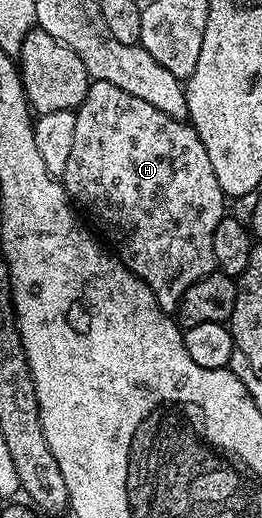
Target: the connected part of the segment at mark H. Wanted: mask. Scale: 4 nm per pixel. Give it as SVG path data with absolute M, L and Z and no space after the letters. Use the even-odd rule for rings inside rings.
M104 81L91 82L85 99L75 110L75 118L77 128L73 135L73 148L69 154L69 163L65 163L65 171L61 178L68 197L84 214L87 212L91 216L90 224L100 234L103 232L107 236L106 244L108 246L115 245L114 252L119 260L126 269L133 271L133 275L137 275L146 283L149 291L153 291L160 307L165 312L174 314L178 310L185 291L189 291L189 287L193 287L193 283L197 283L197 279L216 272L213 259L213 231L217 231L217 223L221 223L221 219L225 216L225 209L223 209L225 198L217 183L217 175L213 175L213 163L209 163L209 155L205 155L205 147L197 135L195 126L187 121L173 119L169 115L165 115L165 111L153 107L153 103L145 103L145 99L137 99L137 95L129 95L129 91L121 91L121 87L113 87L113 83Z

